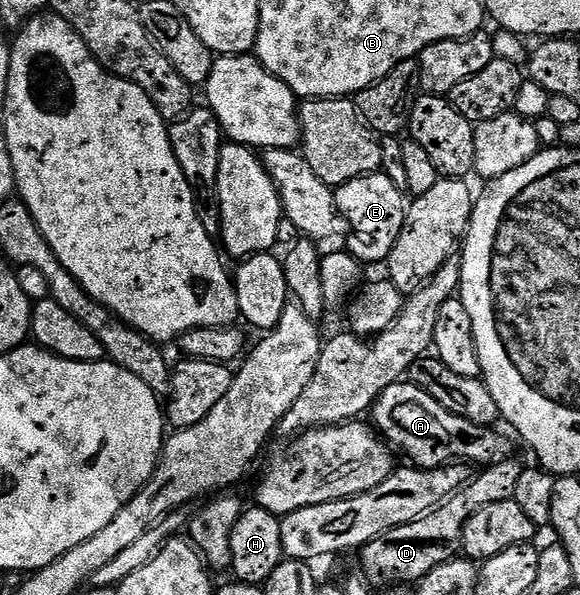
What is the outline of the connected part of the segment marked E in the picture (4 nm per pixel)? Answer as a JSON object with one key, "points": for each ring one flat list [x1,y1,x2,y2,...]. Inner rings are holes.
{"points":[[375,174,361,176,352,182,342,184,335,191,334,197,340,214,344,214,350,227,350,255,366,266,381,265,392,254,392,246,396,246,396,238,400,238,400,230,404,226,408,200,403,189,398,188,396,182,392,182,392,178]]}

